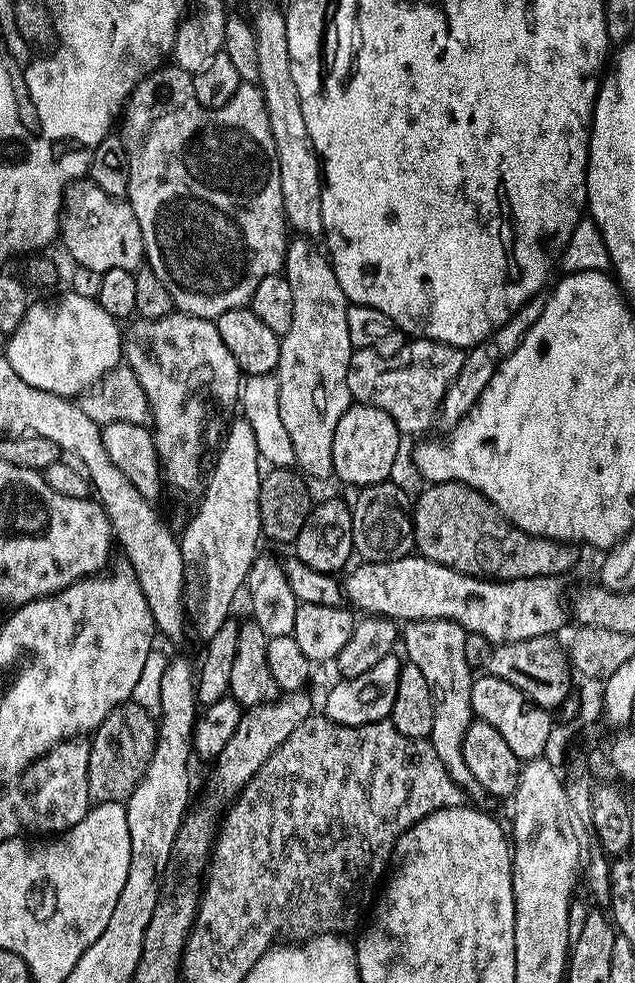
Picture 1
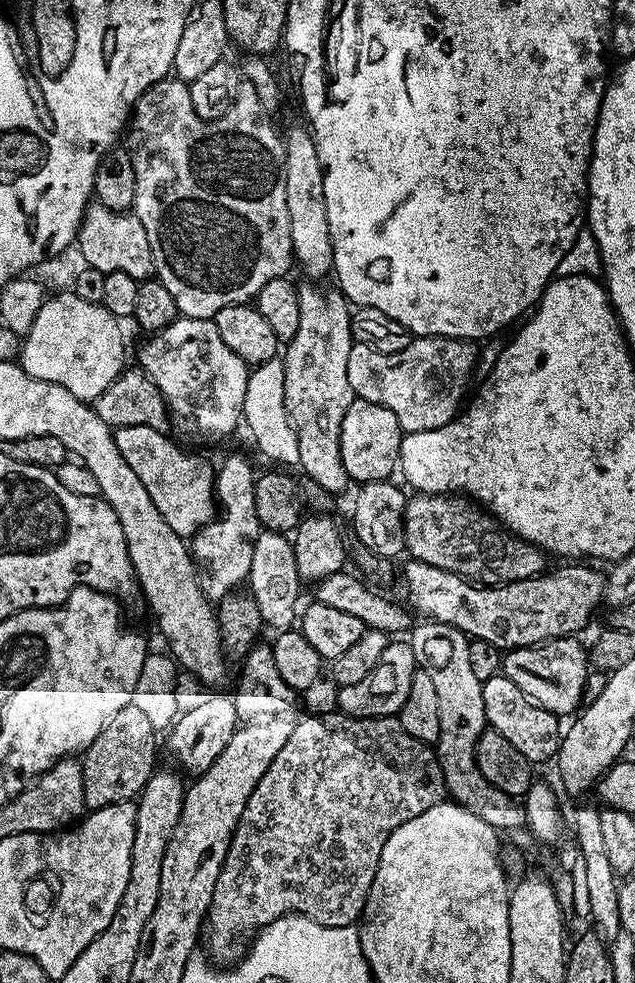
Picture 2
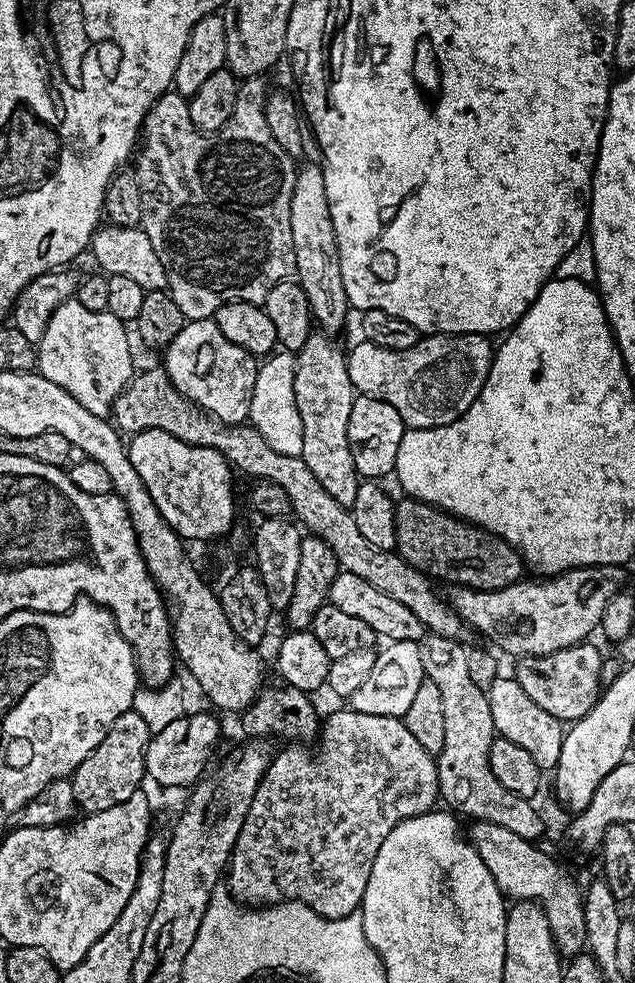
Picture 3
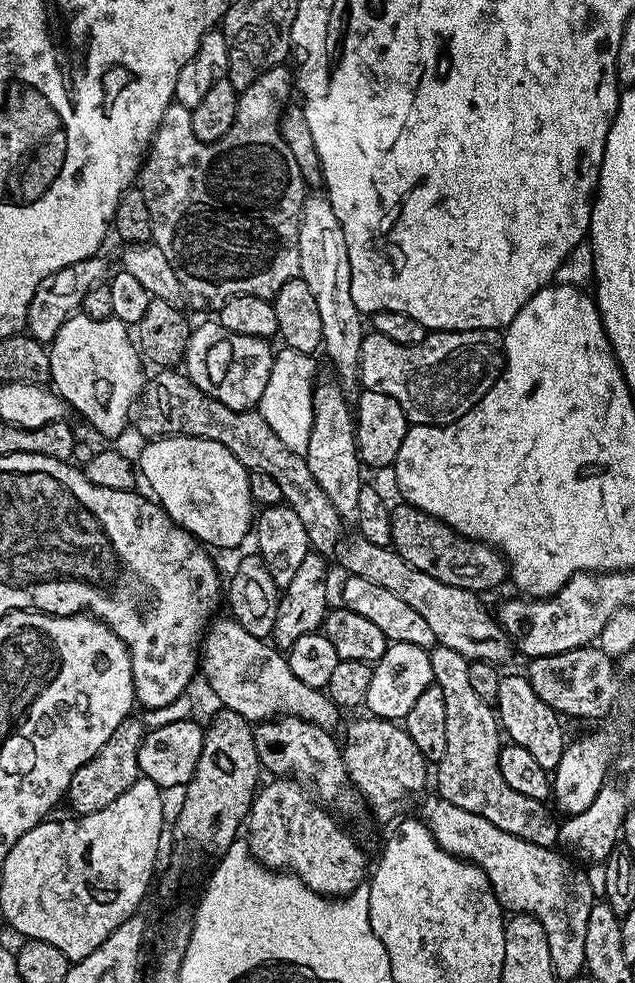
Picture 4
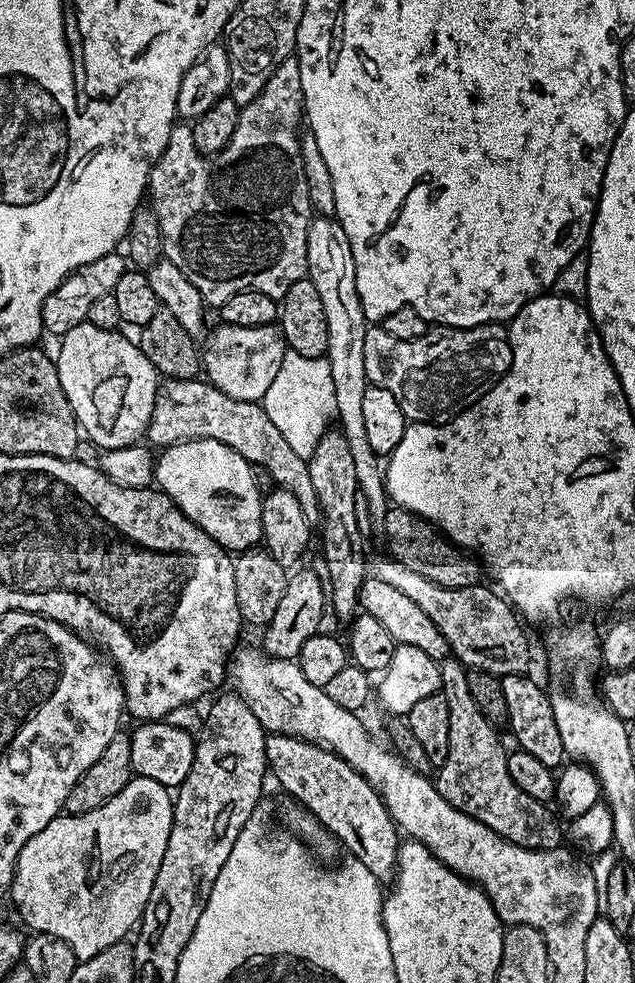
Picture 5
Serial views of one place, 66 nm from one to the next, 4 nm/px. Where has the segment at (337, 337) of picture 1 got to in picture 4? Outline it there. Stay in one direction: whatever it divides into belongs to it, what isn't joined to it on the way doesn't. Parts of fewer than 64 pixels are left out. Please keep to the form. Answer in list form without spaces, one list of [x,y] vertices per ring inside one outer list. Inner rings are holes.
[[[317,383],[312,392],[313,429],[310,430],[306,459],[310,474],[314,474],[314,482],[318,482],[322,490],[326,490],[326,498],[330,498],[334,510],[338,510],[345,522],[352,522],[358,514],[358,494],[366,484],[365,481],[360,481],[362,465],[356,449],[356,421],[349,397],[339,383],[331,383]]]

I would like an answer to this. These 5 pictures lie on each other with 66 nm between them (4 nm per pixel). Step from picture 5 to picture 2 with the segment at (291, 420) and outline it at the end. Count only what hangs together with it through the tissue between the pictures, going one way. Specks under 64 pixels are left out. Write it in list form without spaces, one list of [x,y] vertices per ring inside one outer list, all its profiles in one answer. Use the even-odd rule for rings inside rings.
[[[281,357],[255,365],[250,371],[243,398],[243,421],[259,450],[280,466],[299,465],[297,432],[288,421],[285,410],[285,366]]]

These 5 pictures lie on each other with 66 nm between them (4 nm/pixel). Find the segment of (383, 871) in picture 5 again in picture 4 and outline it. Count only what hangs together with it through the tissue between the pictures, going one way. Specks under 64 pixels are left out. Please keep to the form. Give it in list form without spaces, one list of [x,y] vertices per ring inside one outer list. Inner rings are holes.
[[[282,716],[275,722],[257,723],[252,733],[260,767],[265,773],[273,772],[273,777],[295,780],[323,807],[341,817],[354,815],[360,804],[362,808],[362,797],[349,781],[341,745],[336,745],[333,733],[329,729],[297,716]]]

